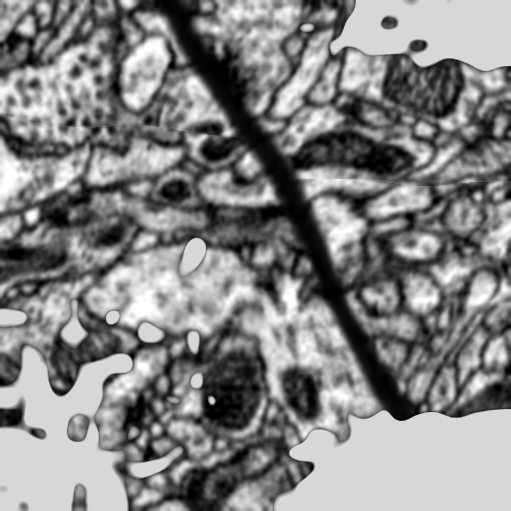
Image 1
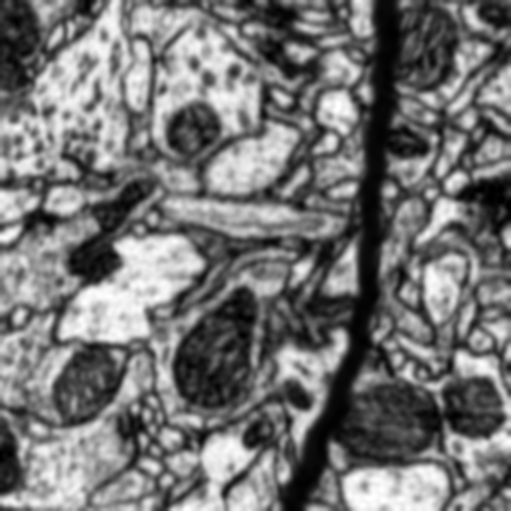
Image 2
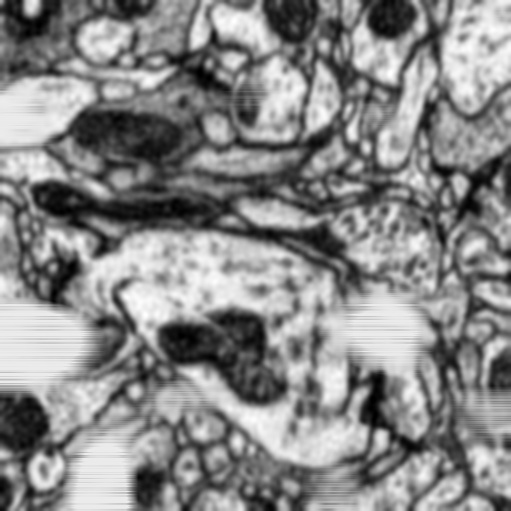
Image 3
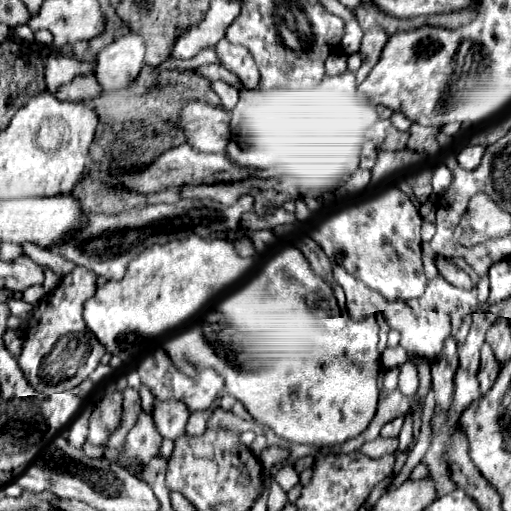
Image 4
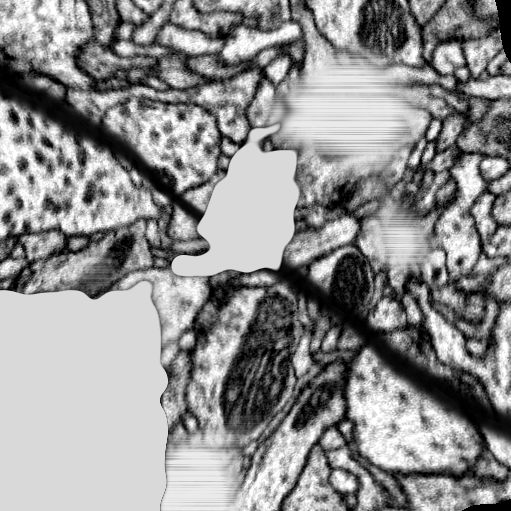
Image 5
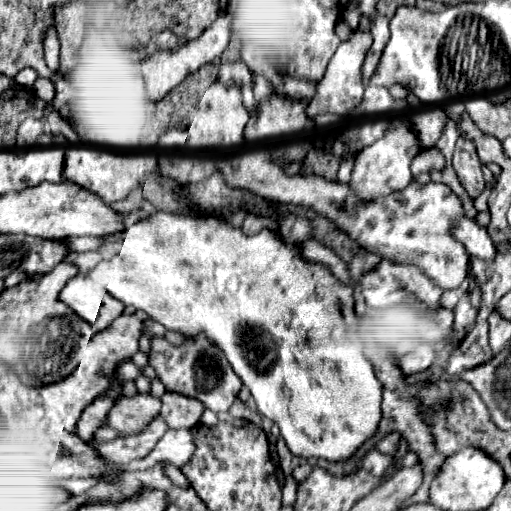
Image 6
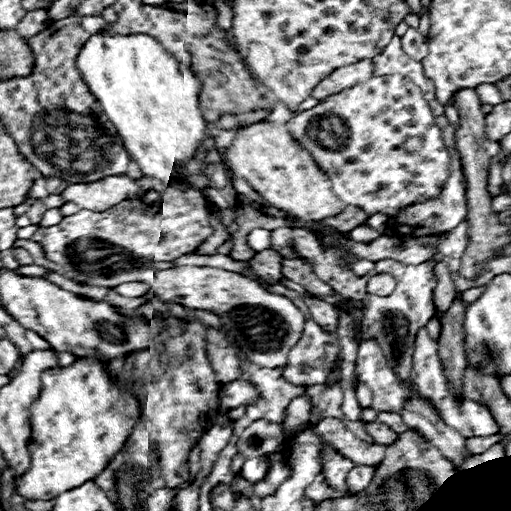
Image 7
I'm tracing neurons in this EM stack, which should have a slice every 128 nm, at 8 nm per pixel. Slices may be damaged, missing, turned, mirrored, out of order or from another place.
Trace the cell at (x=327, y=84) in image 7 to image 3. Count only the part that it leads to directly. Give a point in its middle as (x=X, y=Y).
(x=102, y=38)

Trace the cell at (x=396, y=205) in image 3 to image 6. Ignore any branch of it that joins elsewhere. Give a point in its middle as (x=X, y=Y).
(x=414, y=226)

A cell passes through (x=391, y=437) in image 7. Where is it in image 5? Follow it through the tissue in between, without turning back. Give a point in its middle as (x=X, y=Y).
(x=453, y=126)

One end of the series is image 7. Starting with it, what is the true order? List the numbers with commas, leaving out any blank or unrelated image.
7, 5, 2, 1, 6, 4, 3

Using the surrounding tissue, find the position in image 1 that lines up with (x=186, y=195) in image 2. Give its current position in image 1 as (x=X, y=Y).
(x=198, y=203)

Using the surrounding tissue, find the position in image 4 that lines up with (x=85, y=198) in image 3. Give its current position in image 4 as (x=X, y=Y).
(x=98, y=231)

